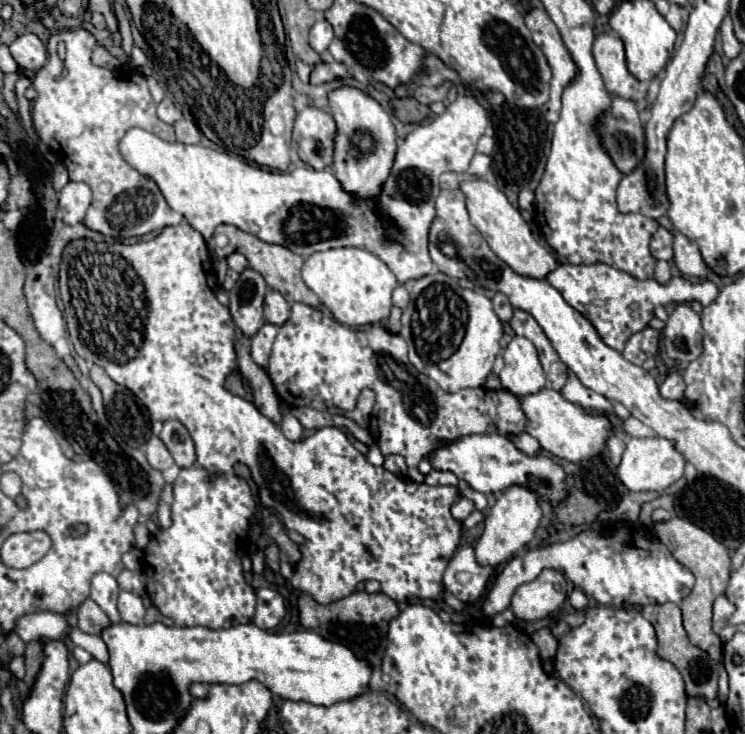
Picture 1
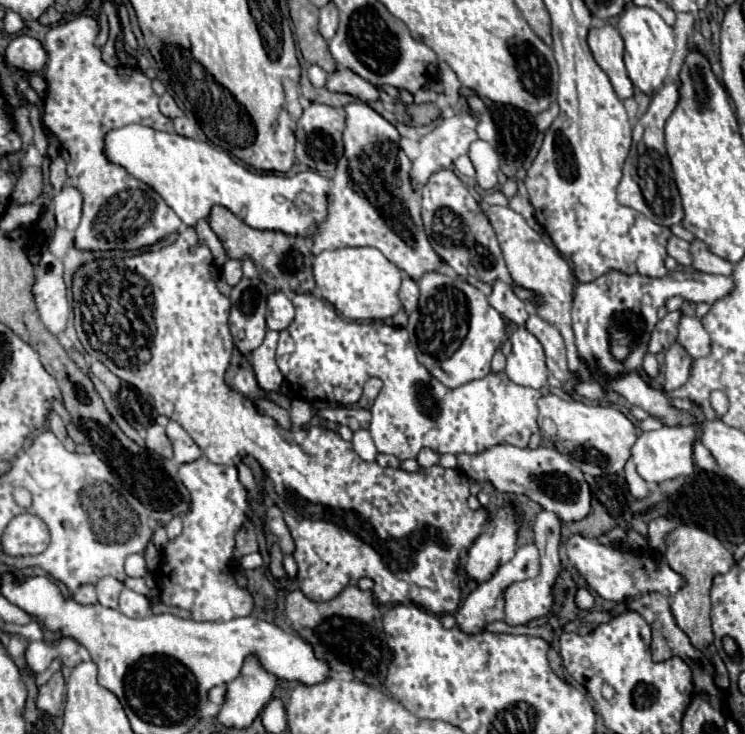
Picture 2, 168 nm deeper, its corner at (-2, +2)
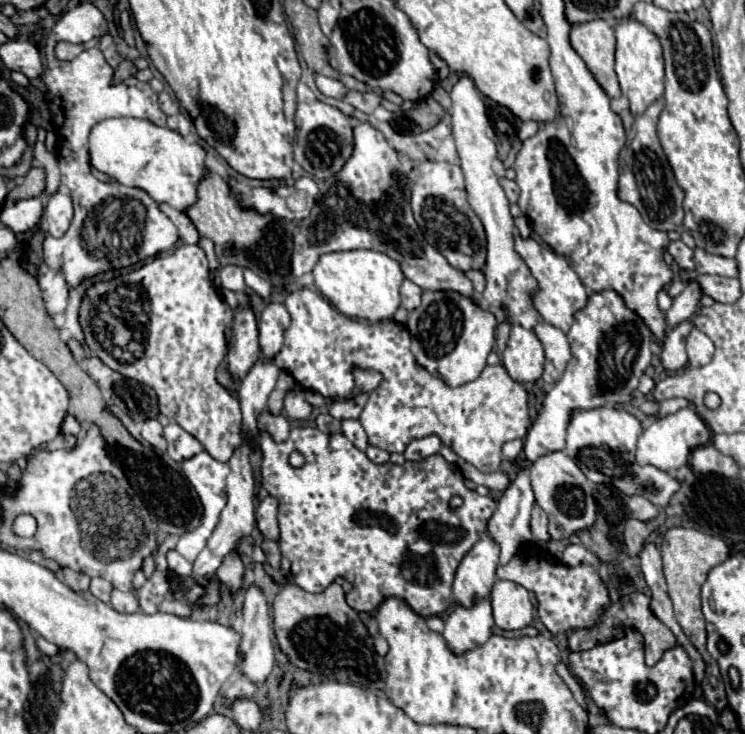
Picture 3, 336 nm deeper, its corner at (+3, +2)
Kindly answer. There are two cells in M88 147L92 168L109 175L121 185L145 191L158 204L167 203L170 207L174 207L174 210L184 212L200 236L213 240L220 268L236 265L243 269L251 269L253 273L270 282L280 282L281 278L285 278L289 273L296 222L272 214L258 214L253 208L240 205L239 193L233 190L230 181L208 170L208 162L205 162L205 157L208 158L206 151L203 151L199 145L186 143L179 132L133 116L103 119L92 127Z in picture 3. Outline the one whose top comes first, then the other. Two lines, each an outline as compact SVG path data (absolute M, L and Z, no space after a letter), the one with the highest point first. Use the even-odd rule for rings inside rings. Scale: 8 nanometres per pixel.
M133 116L103 119L88 138L92 168L127 187L141 189L156 203L167 203L184 212L197 201L197 185L208 170L206 151L189 145L179 132Z
M206 170L197 185L197 201L184 211L200 236L211 238L220 268L236 265L251 269L270 282L280 282L289 273L296 222L272 214L258 214L253 208L240 205L230 181L212 170Z

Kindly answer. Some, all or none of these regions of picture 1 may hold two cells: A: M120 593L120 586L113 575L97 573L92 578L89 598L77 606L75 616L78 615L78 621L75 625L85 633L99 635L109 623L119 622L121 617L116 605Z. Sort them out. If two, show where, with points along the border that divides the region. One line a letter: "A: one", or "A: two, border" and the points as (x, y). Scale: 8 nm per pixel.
A: two, border (89, 598), (96, 603), (110, 622)

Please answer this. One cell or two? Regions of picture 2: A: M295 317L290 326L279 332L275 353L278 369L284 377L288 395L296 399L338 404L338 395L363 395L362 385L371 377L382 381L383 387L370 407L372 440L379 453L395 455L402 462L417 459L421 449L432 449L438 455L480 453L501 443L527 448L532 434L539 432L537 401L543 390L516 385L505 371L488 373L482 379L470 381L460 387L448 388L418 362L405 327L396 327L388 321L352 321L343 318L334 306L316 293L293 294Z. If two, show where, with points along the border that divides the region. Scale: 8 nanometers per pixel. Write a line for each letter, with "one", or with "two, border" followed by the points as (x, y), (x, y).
A: one

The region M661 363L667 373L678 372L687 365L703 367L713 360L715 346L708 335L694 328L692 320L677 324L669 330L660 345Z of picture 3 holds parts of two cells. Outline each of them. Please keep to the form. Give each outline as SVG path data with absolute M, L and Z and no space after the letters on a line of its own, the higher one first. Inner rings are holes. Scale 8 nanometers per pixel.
M692 320L677 324L669 330L665 341L660 345L661 363L667 373L678 372L688 365L688 353L686 351L687 334L694 328Z
M693 328L687 334L686 351L688 353L688 365L695 367L703 367L713 360L715 354L715 346L708 335L699 329Z

